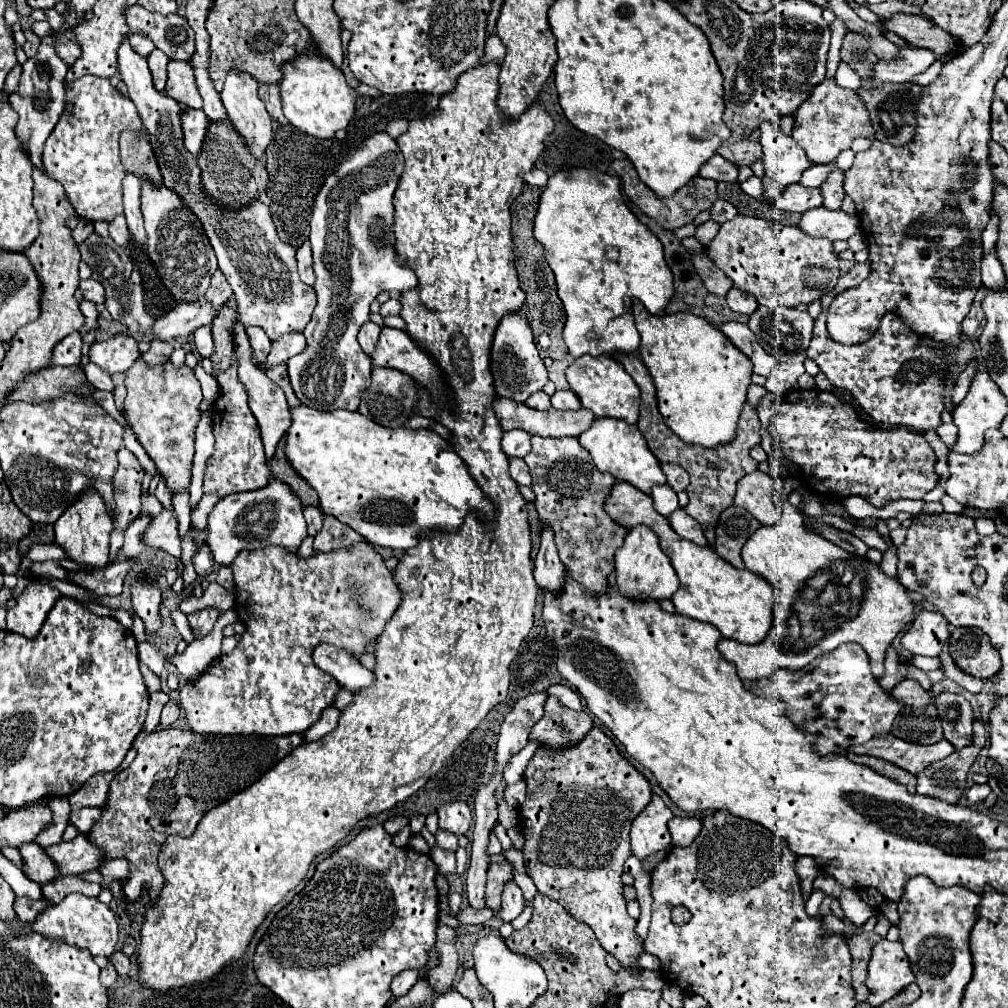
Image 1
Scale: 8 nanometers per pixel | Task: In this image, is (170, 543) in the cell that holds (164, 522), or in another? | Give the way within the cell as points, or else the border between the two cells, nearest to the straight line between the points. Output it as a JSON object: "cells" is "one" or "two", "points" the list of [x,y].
{"cells":"one","points":[[171,541]]}

